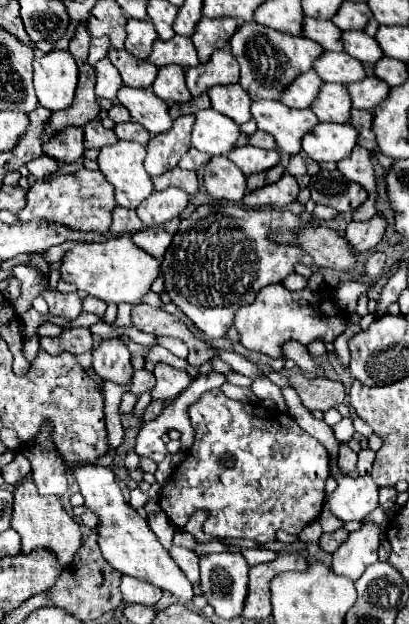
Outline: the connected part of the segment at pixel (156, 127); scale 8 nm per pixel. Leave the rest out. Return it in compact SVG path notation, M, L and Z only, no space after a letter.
M123 86L117 100L129 110L131 118L139 122L149 134L163 134L173 126L167 104L157 98L151 88L127 88Z

